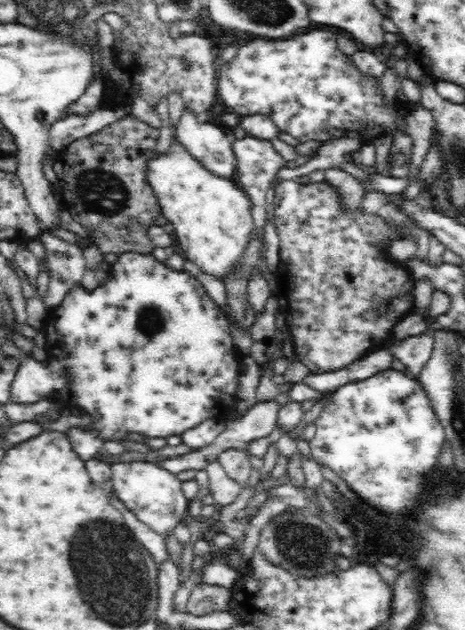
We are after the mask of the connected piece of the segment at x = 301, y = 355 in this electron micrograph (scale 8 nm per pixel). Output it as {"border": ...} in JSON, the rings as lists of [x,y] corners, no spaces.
{"border":[[[281,180],[275,189],[273,198],[273,210],[269,214],[269,218],[273,218],[273,224],[275,224],[276,232],[279,237],[279,264],[275,271],[275,286],[273,294],[279,300],[283,309],[280,311],[286,318],[286,334],[291,339],[294,346],[295,358],[299,362],[302,362],[311,373],[323,374],[323,372],[331,372],[331,370],[341,370],[345,366],[349,366],[351,362],[359,360],[359,358],[365,356],[367,350],[379,350],[385,349],[385,341],[387,341],[391,332],[397,324],[397,320],[409,315],[412,312],[414,306],[413,295],[413,282],[414,278],[409,274],[409,271],[403,267],[401,262],[391,261],[387,257],[387,248],[391,246],[391,242],[395,240],[401,240],[401,235],[397,231],[395,225],[391,225],[379,215],[367,214],[365,211],[357,208],[356,210],[347,211],[341,205],[341,199],[339,198],[333,186],[327,181],[311,183],[304,183],[301,180]]]}

